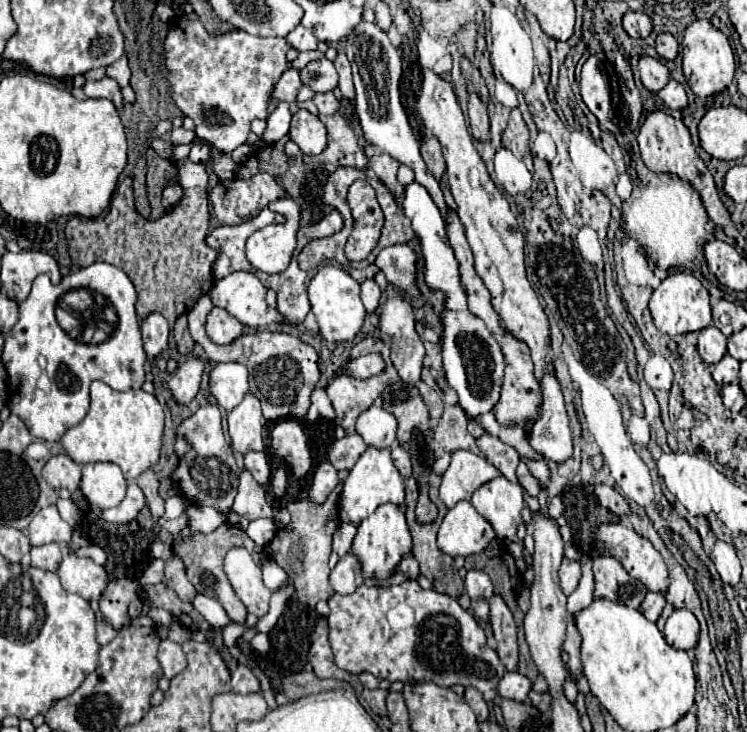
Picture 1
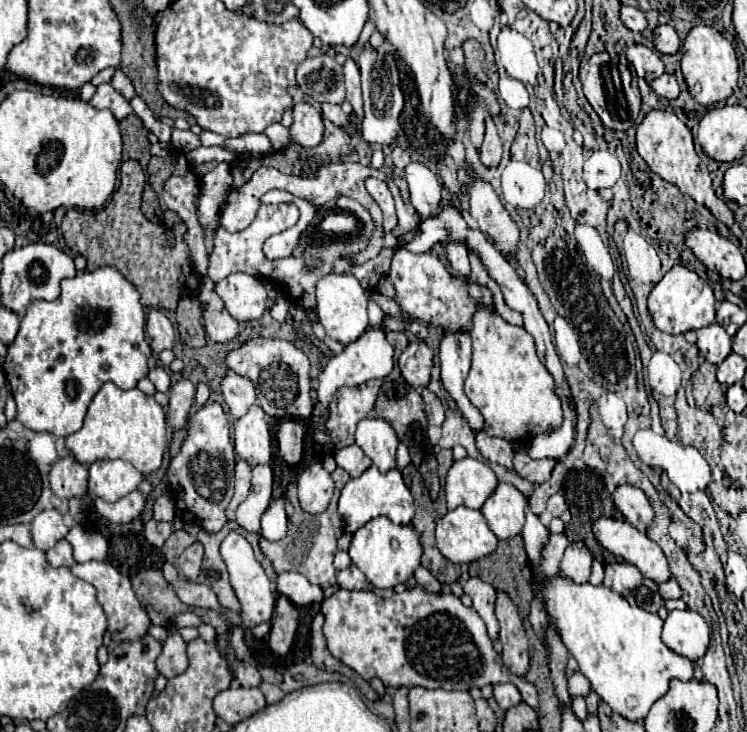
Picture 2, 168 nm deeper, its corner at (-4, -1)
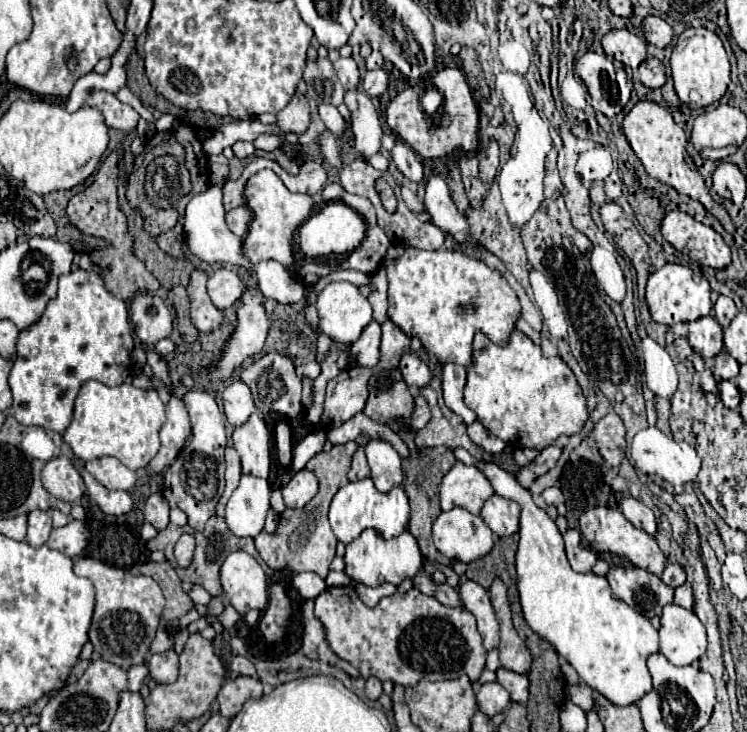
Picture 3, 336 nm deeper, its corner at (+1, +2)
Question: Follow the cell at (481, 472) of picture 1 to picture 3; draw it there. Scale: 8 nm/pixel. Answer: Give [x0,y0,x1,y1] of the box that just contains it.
[440,463,494,515]

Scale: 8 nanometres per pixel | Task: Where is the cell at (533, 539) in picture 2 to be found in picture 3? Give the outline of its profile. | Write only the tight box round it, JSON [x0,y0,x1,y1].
[454,447,658,705]

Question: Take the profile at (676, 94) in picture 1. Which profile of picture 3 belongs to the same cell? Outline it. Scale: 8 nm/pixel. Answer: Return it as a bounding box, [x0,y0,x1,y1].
[634,57,666,89]

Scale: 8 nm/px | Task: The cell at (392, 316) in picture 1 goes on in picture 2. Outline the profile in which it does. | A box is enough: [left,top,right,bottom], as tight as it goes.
[399,340,433,388]

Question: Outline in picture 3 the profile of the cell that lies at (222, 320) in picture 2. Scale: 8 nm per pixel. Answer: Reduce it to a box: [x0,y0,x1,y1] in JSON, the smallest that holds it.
[188,271,222,333]

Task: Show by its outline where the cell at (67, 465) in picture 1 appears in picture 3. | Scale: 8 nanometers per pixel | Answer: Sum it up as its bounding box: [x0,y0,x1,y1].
[42,457,84,501]

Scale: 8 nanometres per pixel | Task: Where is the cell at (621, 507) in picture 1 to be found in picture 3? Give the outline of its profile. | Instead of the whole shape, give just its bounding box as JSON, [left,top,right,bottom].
[620,497,656,535]

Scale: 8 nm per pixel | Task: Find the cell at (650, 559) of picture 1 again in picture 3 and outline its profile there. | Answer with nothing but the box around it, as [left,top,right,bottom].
[580,507,666,575]

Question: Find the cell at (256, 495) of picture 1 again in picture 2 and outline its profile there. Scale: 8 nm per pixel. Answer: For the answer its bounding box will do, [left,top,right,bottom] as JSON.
[227,460,251,520]

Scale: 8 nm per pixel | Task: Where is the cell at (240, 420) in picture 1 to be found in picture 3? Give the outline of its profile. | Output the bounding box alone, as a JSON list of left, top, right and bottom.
[232,413,271,479]

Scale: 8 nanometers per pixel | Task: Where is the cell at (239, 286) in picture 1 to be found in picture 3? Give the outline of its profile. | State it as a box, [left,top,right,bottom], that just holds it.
[208,267,246,309]

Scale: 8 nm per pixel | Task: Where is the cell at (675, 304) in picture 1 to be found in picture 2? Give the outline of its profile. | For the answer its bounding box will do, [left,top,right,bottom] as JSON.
[649,266,715,334]

